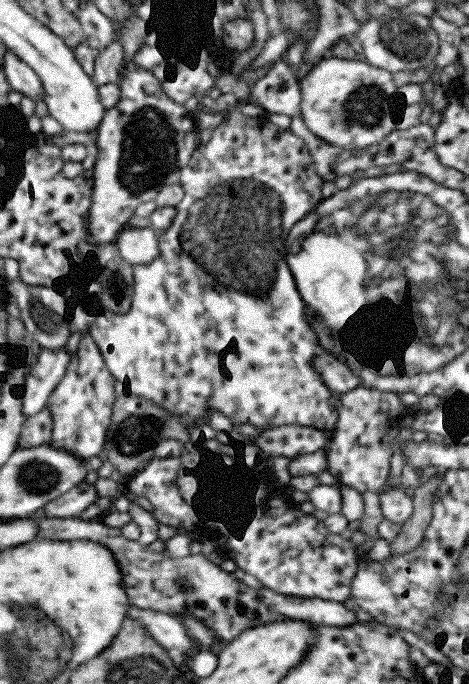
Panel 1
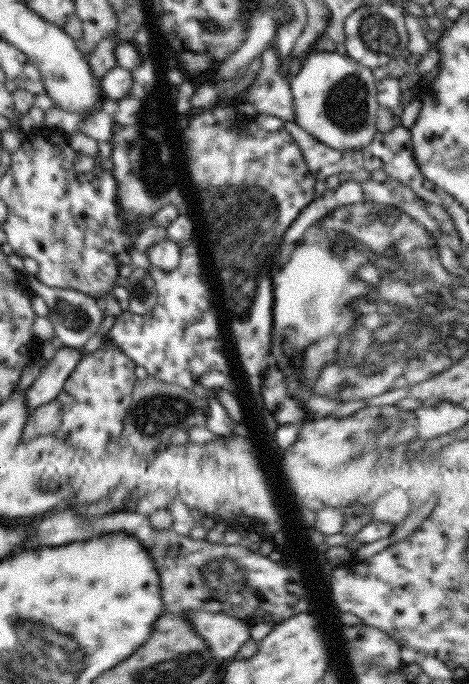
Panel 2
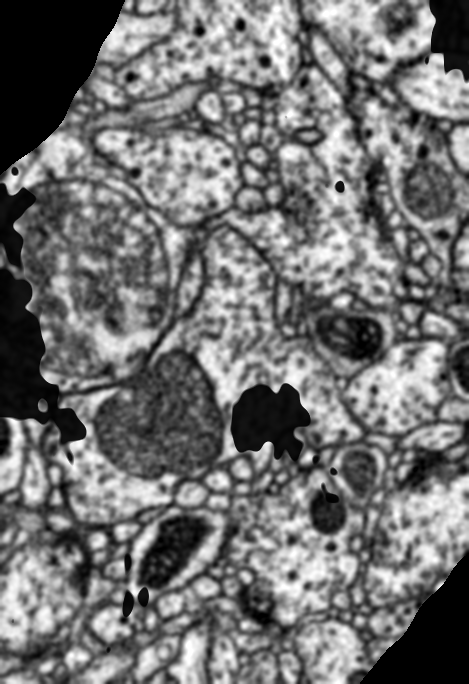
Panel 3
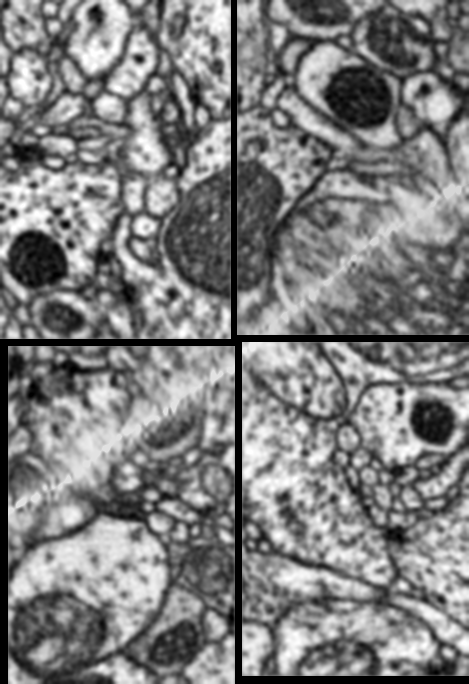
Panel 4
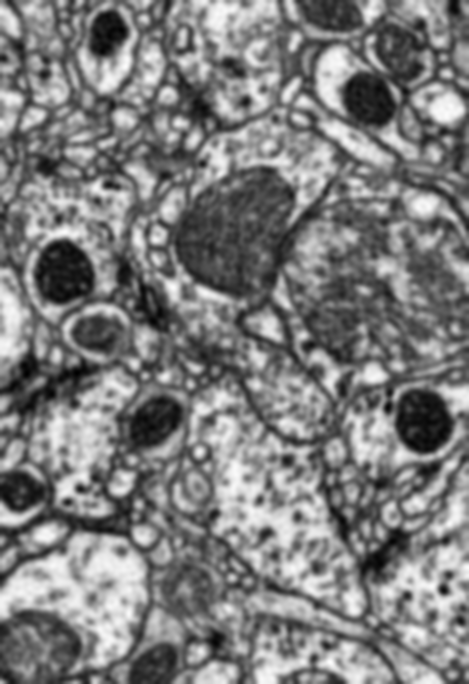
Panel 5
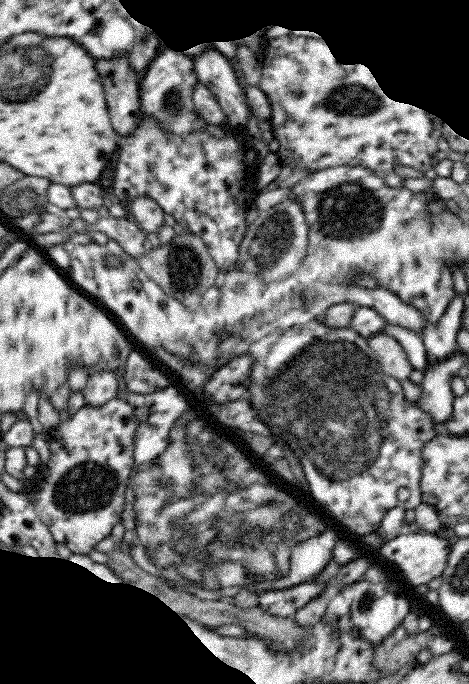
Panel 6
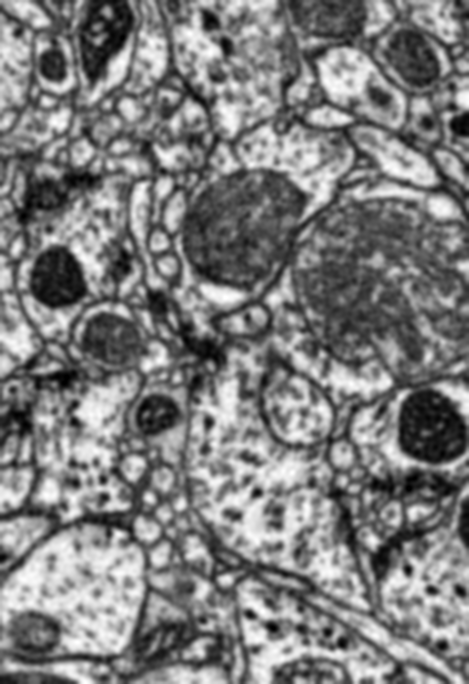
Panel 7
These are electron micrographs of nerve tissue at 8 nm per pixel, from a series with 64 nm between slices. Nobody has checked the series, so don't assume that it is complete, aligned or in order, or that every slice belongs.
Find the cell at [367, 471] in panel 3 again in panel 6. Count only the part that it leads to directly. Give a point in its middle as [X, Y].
[273, 241]

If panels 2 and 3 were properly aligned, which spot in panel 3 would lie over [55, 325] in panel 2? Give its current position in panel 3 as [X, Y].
[383, 482]

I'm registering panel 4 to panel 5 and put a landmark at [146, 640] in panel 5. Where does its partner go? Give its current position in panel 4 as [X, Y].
[171, 614]

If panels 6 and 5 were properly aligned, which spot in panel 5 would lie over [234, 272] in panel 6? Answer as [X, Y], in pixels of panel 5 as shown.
[142, 364]

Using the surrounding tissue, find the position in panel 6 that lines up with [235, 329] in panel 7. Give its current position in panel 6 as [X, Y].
[239, 360]

